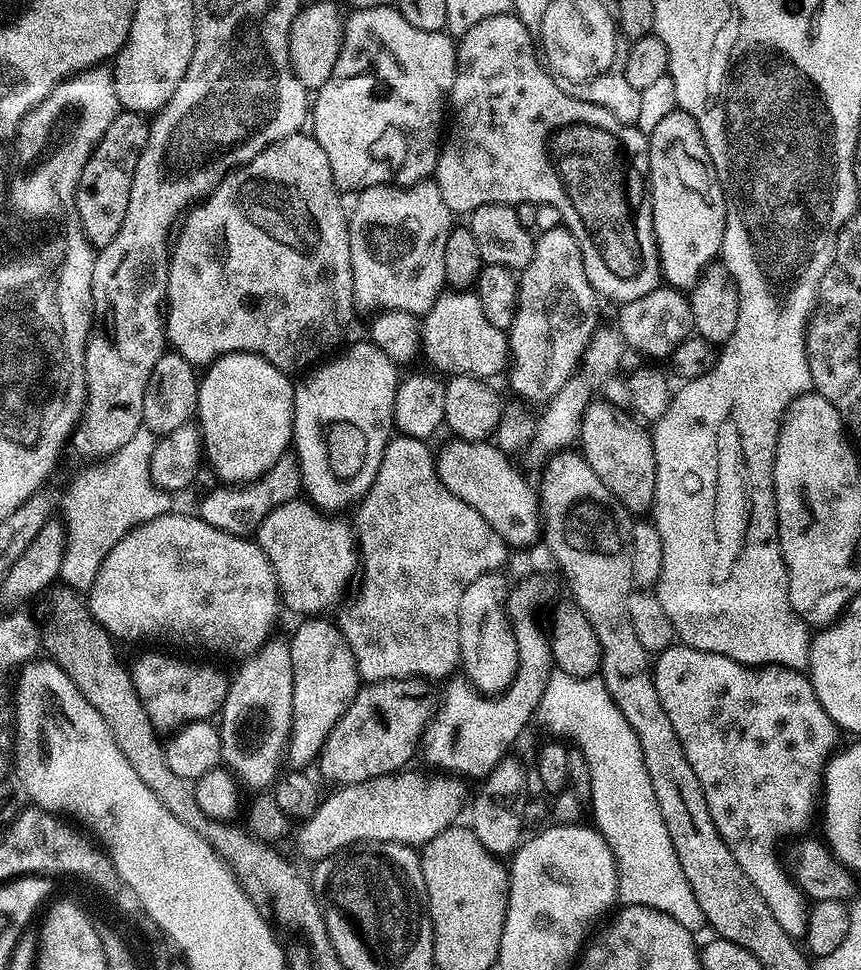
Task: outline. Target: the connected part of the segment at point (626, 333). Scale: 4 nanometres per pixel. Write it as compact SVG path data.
M671 286L655 288L642 298L632 299L618 308L617 332L625 345L652 358L671 357L672 352L693 333L693 312L689 297Z

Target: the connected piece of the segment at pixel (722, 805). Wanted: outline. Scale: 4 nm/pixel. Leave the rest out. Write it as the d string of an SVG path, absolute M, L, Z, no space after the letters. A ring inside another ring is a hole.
M681 643L655 657L654 679L662 710L666 710L674 734L682 742L682 750L686 750L686 762L694 766L694 774L702 782L706 806L710 806L710 818L718 826L718 834L730 846L730 854L734 854L754 890L766 898L766 906L778 918L778 926L794 938L803 937L810 904L789 869L780 865L776 843L787 836L799 837L812 815L815 812L817 815L824 770L838 748L838 729L822 702L818 702L811 679L794 668L739 664L722 654L703 652Z

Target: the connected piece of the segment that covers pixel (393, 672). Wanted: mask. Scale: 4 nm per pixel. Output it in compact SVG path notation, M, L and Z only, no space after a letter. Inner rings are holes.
M393 435L384 448L374 482L355 509L354 531L364 582L360 597L349 612L341 614L338 627L354 654L361 681L369 684L399 678L427 678L435 682L455 668L457 671L461 667L458 606L462 594L482 574L500 572L510 553L498 530L474 506L466 506L462 498L446 490L436 472L434 452L428 446L412 436Z

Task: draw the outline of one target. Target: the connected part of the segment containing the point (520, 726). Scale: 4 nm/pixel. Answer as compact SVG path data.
M536 576L530 577L521 588L513 587L509 591L506 607L512 632L516 636L518 667L512 684L503 694L495 698L472 694L468 708L460 708L455 690L445 690L444 700L442 696L422 741L422 756L424 752L430 763L440 767L437 769L459 774L464 778L484 778L505 759L508 747L523 734L524 727L533 723L536 707L554 670L552 641L547 631L540 632L540 620L536 617L540 612L540 599L543 596L540 580Z

